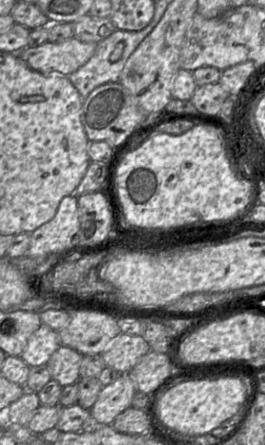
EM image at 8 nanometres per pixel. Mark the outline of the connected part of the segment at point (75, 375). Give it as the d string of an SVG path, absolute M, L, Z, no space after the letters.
M60 345L51 355L46 366L51 374L51 378L64 387L75 384L79 380L82 360L83 355L78 351Z

